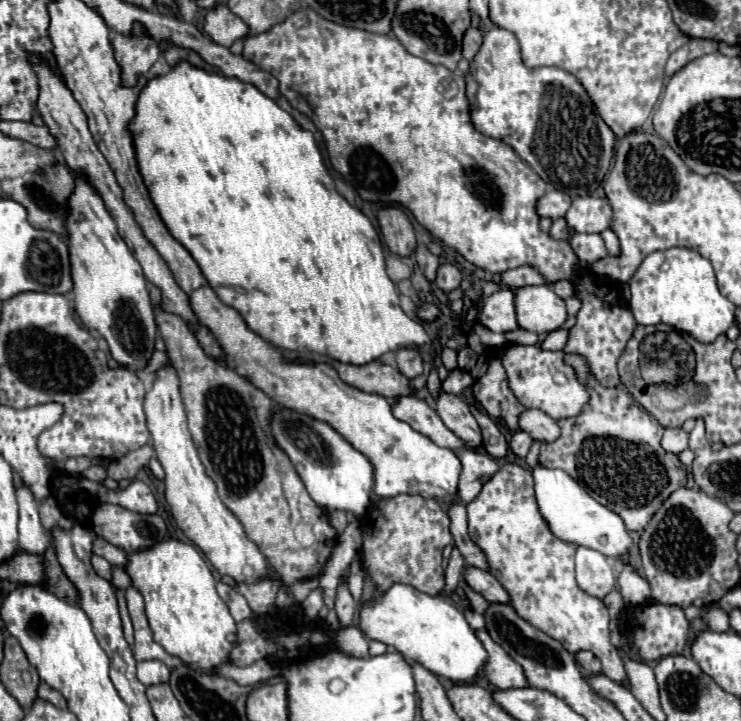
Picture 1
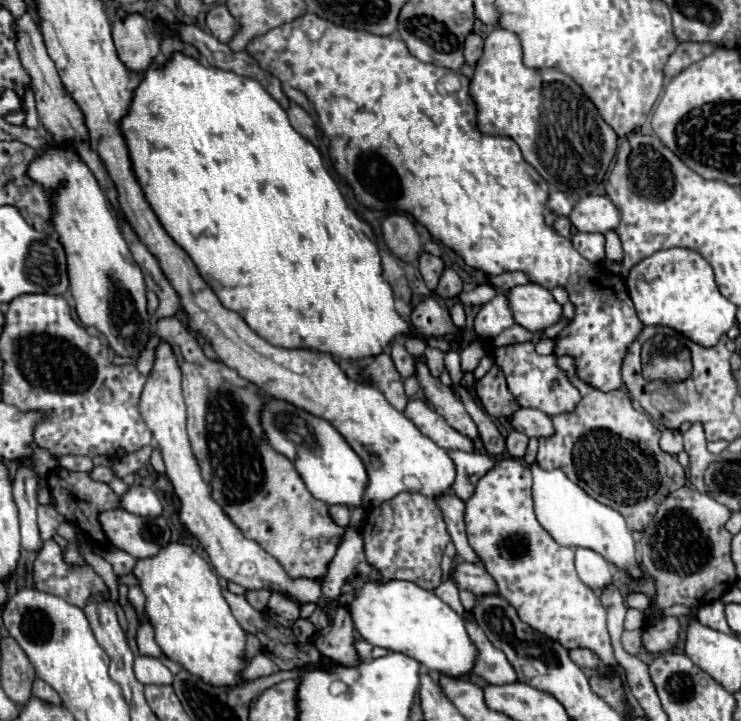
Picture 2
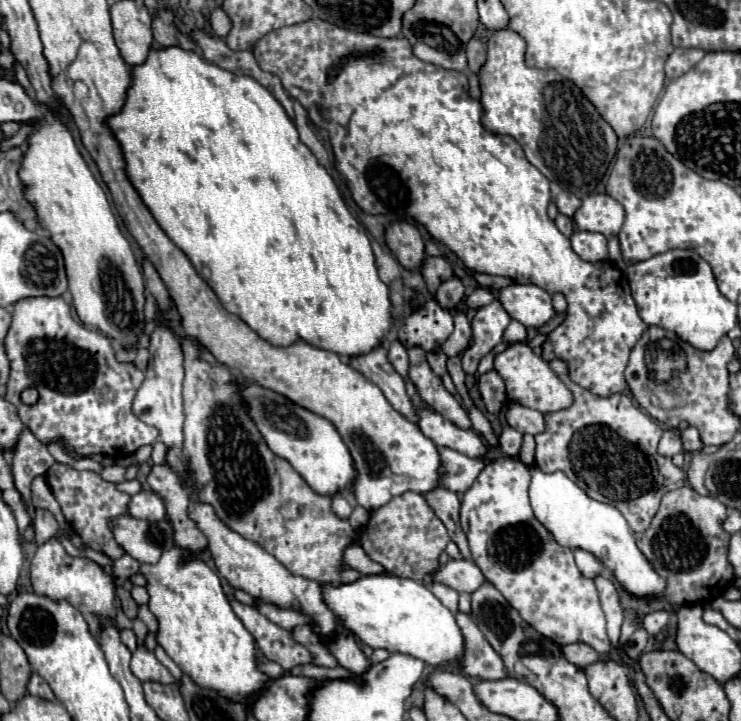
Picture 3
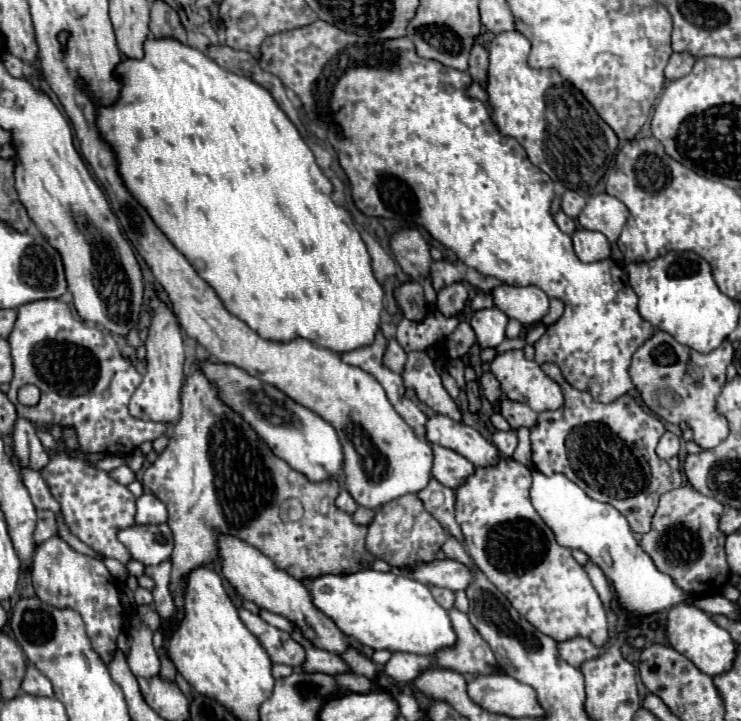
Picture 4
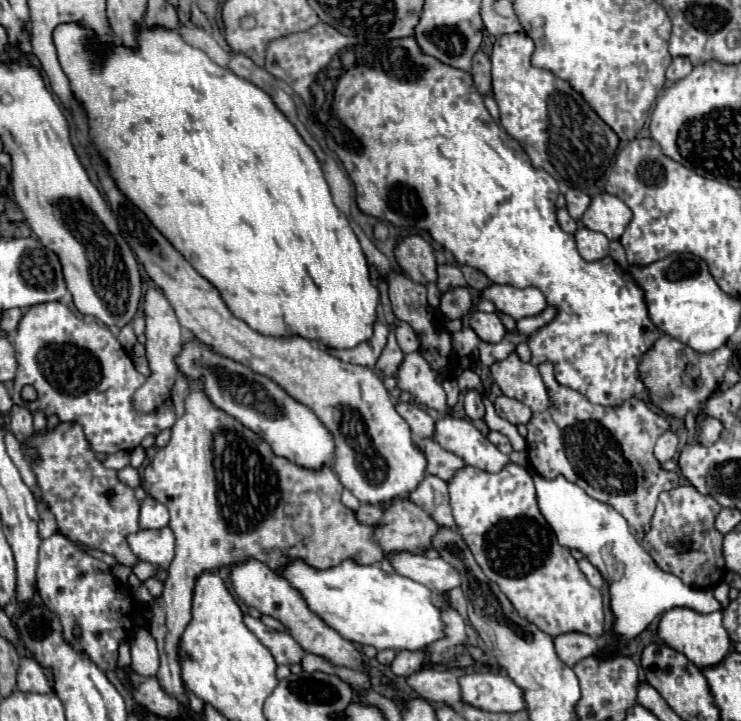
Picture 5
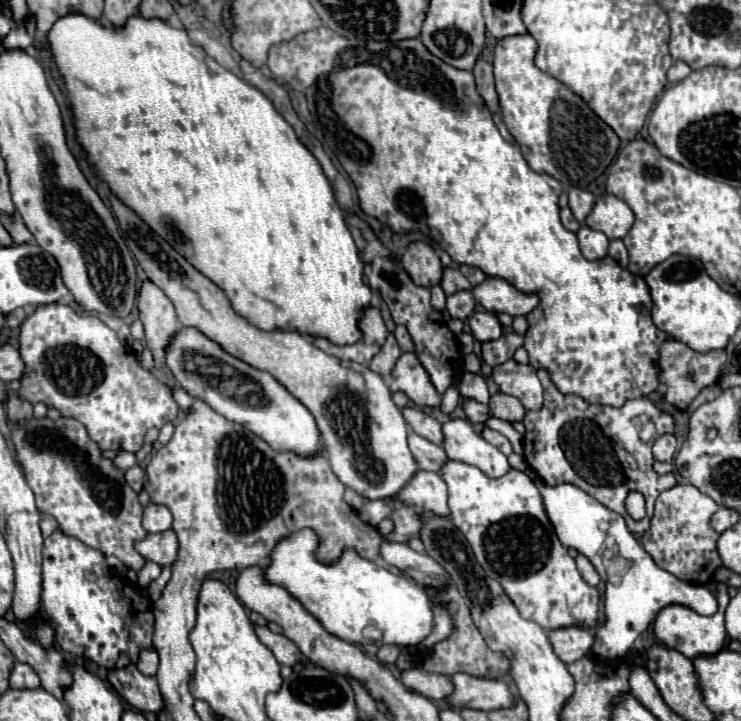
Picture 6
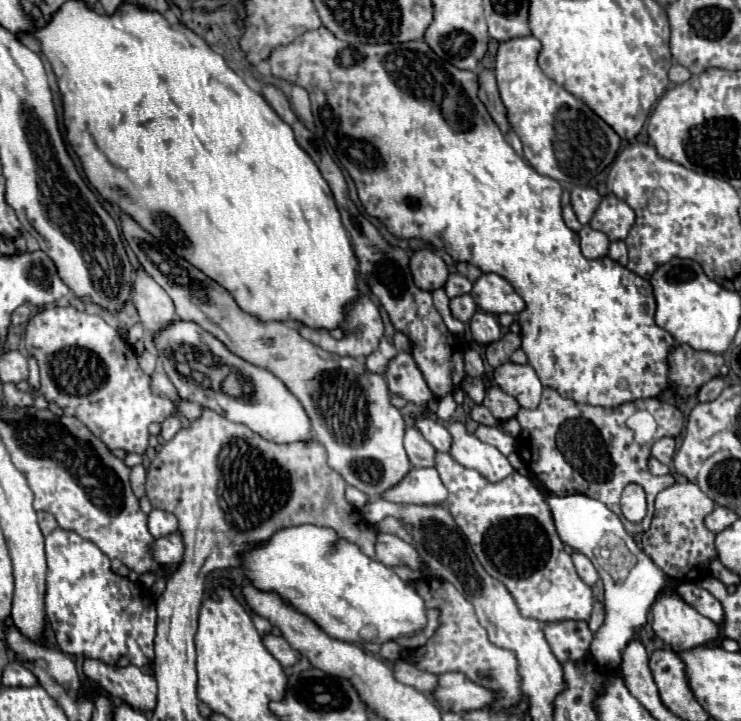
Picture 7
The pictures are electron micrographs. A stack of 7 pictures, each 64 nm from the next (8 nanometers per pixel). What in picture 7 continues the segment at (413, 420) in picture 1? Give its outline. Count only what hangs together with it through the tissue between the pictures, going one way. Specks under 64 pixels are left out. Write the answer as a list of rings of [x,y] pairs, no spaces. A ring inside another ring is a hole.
[[[454,422],[448,426],[452,434],[452,458],[466,468],[480,472],[490,482],[500,482],[514,472],[504,454],[500,454],[494,446],[480,442],[474,434],[466,430],[464,424]]]

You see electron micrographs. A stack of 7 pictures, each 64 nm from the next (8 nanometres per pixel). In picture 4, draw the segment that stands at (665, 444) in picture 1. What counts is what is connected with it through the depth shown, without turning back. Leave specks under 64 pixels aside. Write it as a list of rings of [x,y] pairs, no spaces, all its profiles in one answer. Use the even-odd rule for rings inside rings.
[[[664,432],[658,446],[656,446],[656,454],[662,458],[662,460],[668,460],[672,456],[676,456],[680,450],[680,440],[676,434],[672,432]]]

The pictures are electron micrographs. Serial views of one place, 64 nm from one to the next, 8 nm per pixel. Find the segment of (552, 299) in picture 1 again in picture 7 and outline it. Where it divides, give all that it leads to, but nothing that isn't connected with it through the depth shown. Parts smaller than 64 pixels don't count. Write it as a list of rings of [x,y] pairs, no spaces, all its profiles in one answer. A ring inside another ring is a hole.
[[[482,274],[472,288],[474,302],[488,314],[518,314],[524,310],[524,300],[516,294],[512,284],[498,274]]]

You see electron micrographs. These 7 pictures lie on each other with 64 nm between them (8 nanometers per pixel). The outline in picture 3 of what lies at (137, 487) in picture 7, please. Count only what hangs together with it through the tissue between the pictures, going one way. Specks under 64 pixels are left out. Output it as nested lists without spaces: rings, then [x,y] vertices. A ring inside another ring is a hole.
[[[114,464],[114,466],[106,466],[106,468],[104,468],[100,474],[102,474],[102,478],[104,478],[104,480],[114,482],[114,484],[126,482],[126,478],[124,478],[126,468],[124,468],[124,466],[118,466],[118,464]]]

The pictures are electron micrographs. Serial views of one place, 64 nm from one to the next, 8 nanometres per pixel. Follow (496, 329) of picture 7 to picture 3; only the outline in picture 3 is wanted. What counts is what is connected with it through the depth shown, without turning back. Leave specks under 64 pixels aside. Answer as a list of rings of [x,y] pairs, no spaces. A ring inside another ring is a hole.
[[[498,300],[480,308],[472,318],[472,344],[462,354],[462,366],[466,374],[476,374],[478,362],[482,356],[490,354],[496,344],[502,342],[502,334],[510,324],[508,312],[502,308]]]

